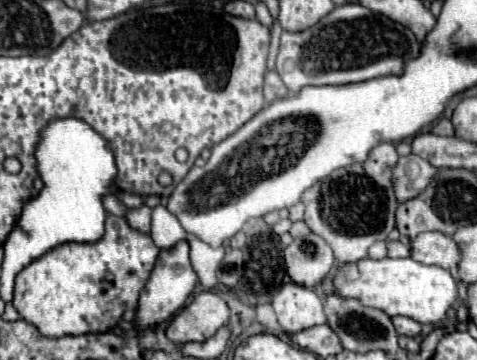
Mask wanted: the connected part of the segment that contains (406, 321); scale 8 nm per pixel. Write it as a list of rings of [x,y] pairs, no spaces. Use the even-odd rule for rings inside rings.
[[[394,316],[392,322],[394,322],[394,328],[396,328],[398,334],[404,334],[404,336],[418,336],[420,334],[420,324],[412,318]]]

